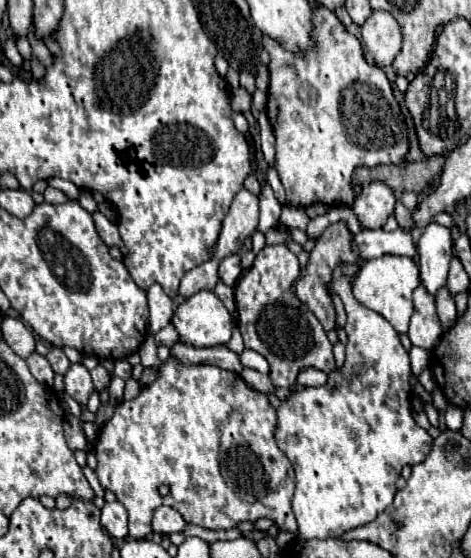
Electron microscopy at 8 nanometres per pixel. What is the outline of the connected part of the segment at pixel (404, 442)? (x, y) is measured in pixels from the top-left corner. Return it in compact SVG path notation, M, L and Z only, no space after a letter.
M355 264L341 266L333 278L333 288L345 304L349 336L345 364L339 372L331 372L325 386L303 388L293 392L293 396L281 402L279 424L275 438L279 448L291 460L297 474L297 488L293 496L293 512L299 524L297 538L337 538L347 530L365 526L383 512L395 496L395 480L403 466L421 464L433 446L433 436L421 428L411 416L411 386L409 386L409 354L403 348L399 334L393 326L381 318L377 312L361 306L349 286L351 274L357 270Z

